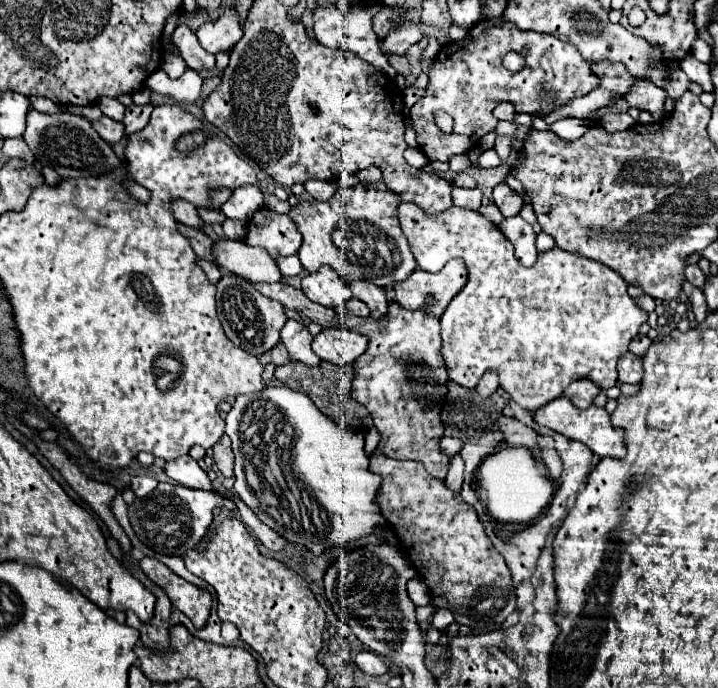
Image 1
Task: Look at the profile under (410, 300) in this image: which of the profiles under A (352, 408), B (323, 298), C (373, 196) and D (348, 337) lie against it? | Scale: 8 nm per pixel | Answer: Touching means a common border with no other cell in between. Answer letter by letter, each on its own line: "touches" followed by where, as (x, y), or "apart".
A: apart
B: apart
C: touches (402, 279)
D: apart

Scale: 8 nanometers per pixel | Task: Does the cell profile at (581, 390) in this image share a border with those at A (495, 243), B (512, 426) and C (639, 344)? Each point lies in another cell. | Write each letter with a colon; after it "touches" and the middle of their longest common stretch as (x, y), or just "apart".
A: touches (583, 378)
B: apart
C: apart

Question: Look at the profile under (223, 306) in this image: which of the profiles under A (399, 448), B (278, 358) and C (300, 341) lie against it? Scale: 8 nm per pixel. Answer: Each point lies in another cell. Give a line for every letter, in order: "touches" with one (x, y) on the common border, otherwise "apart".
A: touches (268, 296)
B: touches (268, 349)
C: touches (281, 328)

